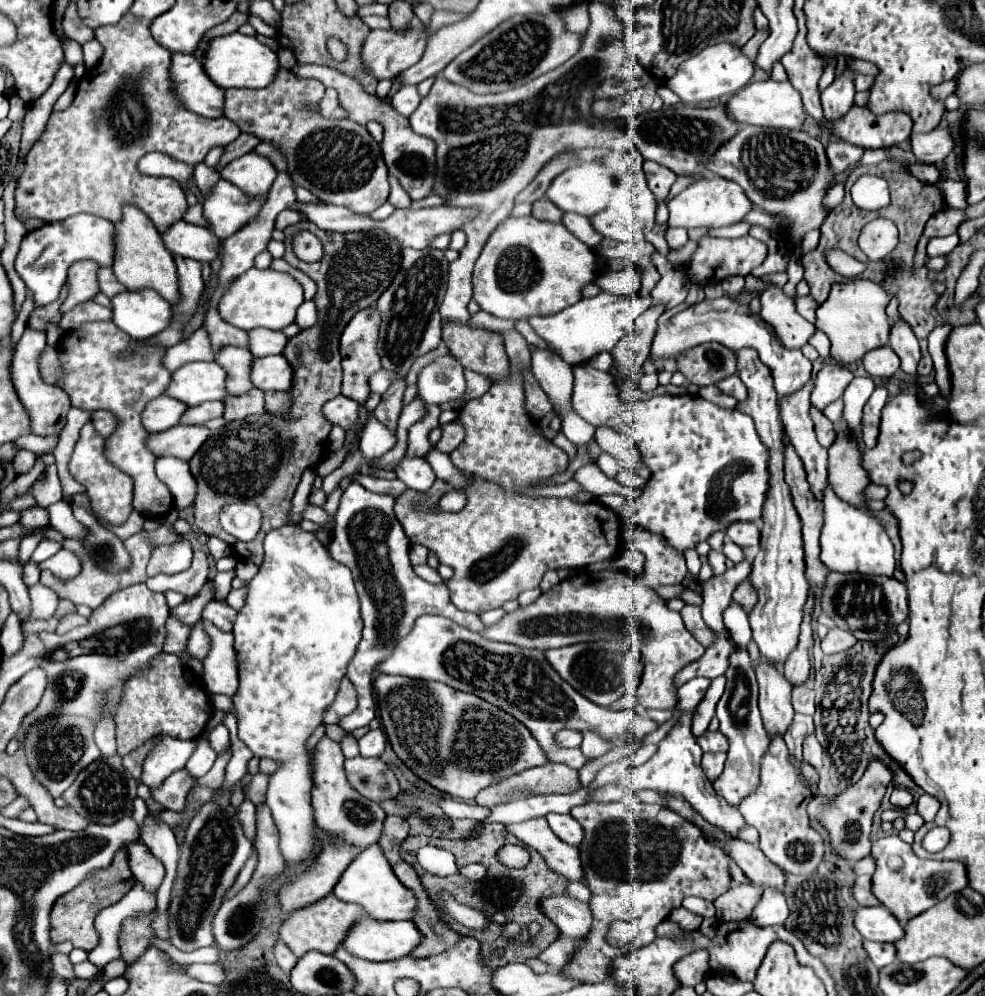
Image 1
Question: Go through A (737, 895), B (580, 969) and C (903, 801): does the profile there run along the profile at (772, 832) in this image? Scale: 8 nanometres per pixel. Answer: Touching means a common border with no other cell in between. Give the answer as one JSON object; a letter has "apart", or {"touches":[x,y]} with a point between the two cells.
{"A":"apart","B":{"touches":[770,860]},"C":"apart"}

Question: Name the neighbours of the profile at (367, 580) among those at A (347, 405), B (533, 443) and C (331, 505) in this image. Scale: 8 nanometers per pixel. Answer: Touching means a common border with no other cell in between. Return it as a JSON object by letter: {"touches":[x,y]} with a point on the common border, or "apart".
{"A":"apart","B":{"touches":[455,605]},"C":{"touches":[339,502]}}

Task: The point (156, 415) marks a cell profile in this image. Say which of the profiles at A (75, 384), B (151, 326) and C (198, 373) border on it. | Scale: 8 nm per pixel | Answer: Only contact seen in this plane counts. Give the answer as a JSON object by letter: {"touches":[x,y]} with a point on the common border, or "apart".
{"A":{"touches":[143,411]},"B":"apart","C":{"touches":[177,399]}}

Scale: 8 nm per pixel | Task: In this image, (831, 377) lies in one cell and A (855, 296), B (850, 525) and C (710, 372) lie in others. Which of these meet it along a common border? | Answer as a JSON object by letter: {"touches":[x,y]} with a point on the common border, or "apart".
{"A":{"touches":[840,364]},"B":"apart","C":"apart"}

